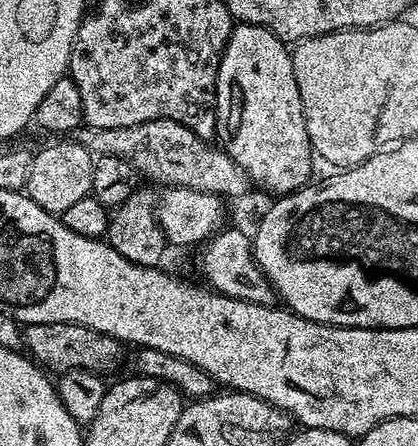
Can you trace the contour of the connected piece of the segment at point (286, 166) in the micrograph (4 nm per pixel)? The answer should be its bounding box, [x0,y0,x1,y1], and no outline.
[216,23,316,194]

